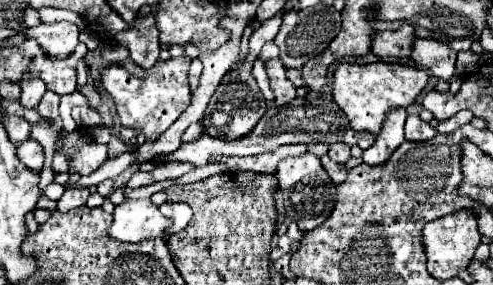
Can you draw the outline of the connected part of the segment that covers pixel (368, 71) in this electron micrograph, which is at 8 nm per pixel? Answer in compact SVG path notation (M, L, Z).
M339 64L335 70L333 80L333 100L339 104L339 108L347 114L351 128L355 132L371 132L379 134L383 120L387 114L395 108L407 108L411 106L417 96L425 90L429 80L429 74L425 70L405 66L405 64Z

